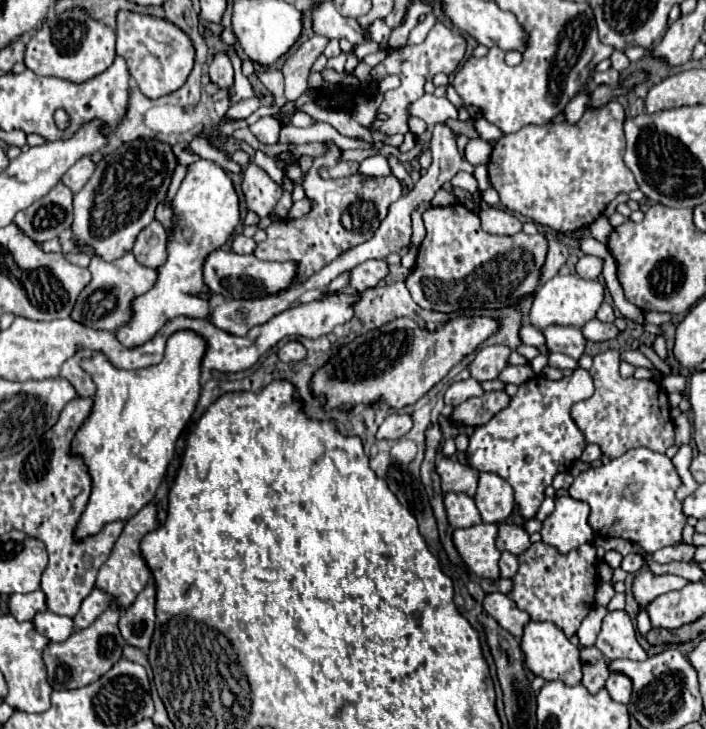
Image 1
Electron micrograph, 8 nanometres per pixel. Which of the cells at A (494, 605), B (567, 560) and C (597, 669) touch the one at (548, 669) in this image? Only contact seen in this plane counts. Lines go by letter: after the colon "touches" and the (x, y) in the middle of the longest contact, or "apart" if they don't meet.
A: touches (523, 629)
B: touches (553, 624)
C: touches (580, 665)

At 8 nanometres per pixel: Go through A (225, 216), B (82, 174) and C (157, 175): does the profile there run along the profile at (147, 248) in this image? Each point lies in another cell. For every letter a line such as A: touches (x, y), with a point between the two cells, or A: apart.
A: touches (165, 250)
B: apart
C: touches (139, 233)

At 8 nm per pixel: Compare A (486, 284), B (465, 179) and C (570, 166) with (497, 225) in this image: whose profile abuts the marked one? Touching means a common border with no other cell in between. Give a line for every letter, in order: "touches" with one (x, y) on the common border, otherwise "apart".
A: touches (494, 234)
B: apart
C: touches (512, 212)

